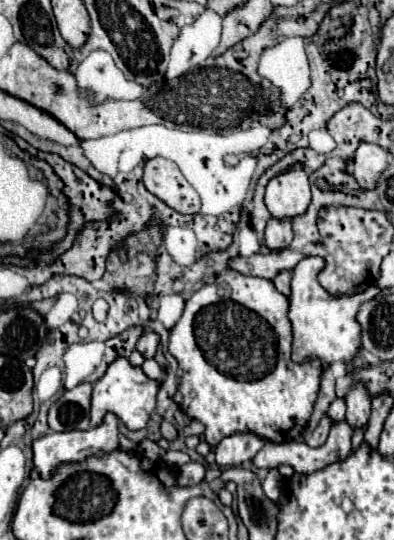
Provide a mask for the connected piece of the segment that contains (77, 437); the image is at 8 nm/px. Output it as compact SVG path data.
M108 413L104 417L104 423L94 427L94 429L88 429L88 431L64 431L64 433L48 433L40 439L36 439L32 443L32 451L34 451L34 467L36 471L40 473L40 477L52 477L52 473L64 465L64 463L72 463L72 461L84 461L84 457L92 457L96 455L98 451L104 451L104 453L112 453L114 449L118 449L118 417Z

